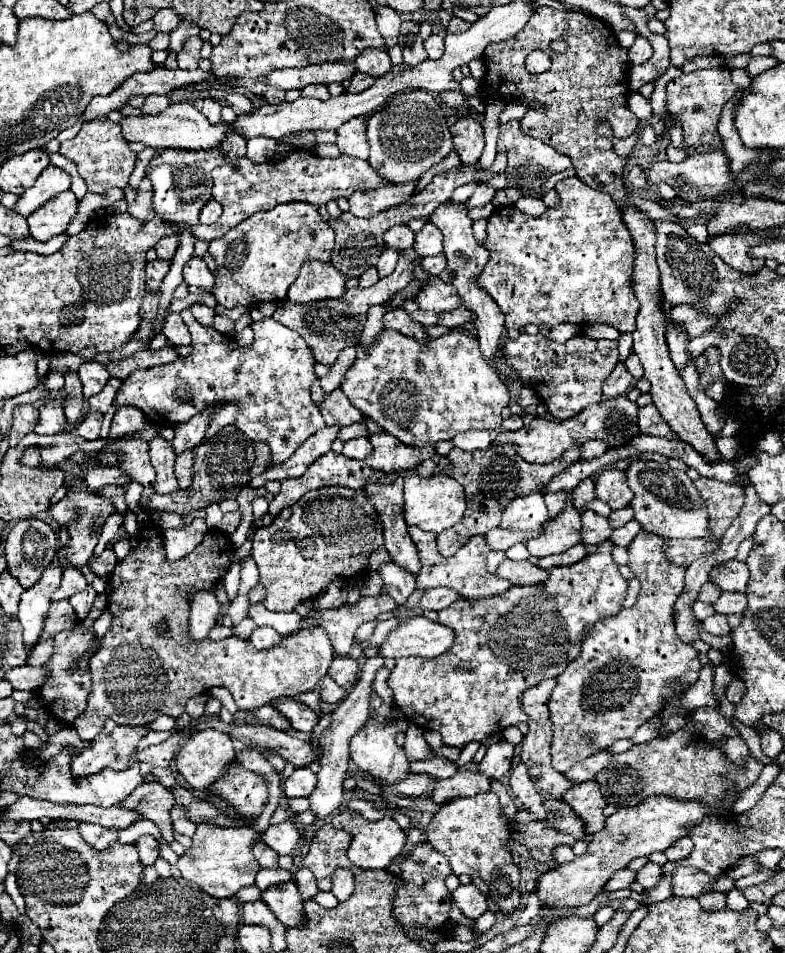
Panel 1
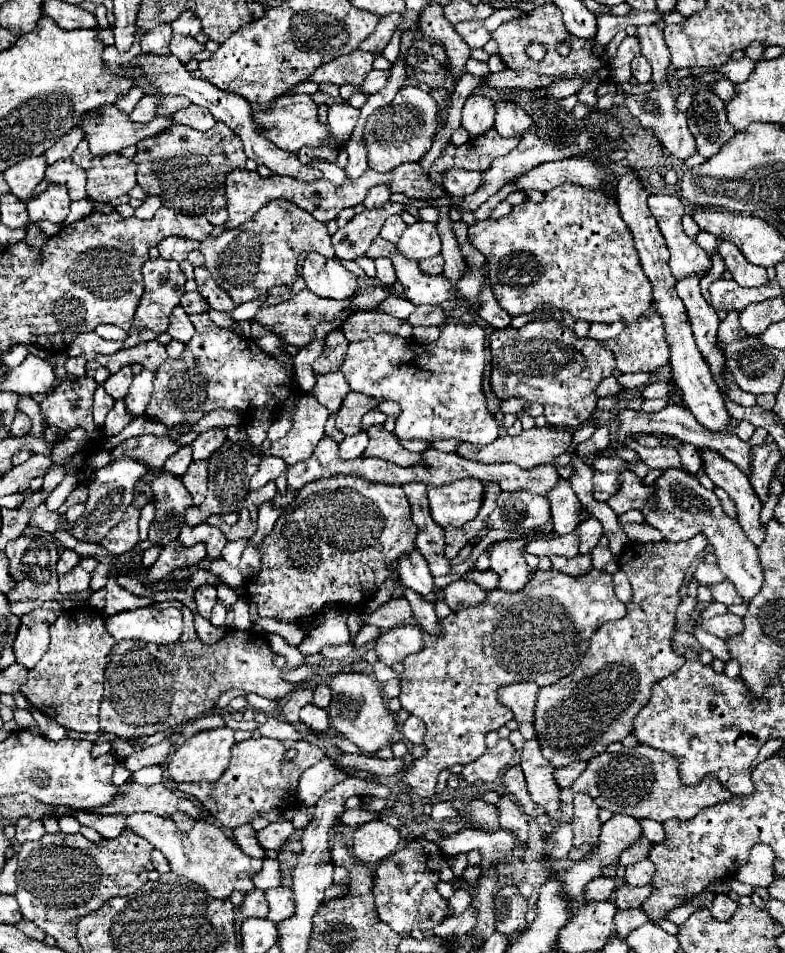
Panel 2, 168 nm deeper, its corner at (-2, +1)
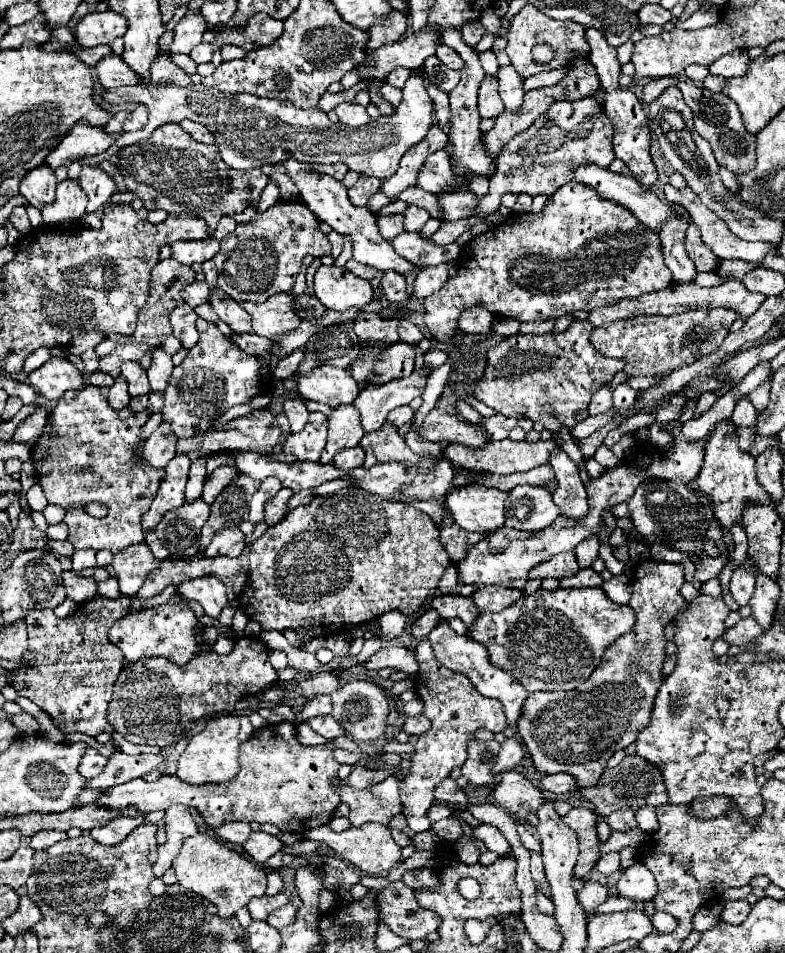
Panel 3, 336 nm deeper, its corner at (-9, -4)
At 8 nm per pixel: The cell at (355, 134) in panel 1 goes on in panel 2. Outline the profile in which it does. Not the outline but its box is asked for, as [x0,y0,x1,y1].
[328,105,360,145]

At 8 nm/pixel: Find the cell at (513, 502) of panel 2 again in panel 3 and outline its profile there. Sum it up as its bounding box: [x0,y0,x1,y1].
[505,484,559,532]

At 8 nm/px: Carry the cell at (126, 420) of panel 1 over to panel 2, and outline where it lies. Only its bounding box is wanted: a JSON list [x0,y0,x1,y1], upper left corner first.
[124,369,154,417]

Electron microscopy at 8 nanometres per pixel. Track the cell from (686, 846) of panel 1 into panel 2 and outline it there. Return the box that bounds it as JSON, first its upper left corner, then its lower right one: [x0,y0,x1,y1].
[642,819,666,845]

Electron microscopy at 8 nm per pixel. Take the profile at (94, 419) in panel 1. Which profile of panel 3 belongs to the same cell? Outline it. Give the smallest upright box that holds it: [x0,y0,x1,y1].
[109,376,131,410]

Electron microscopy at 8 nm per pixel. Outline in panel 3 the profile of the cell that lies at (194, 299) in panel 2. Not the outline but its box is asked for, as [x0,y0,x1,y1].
[181,280,209,308]

